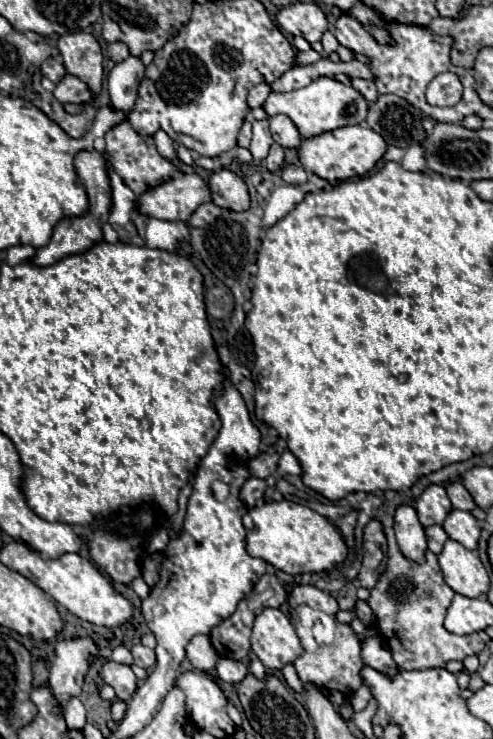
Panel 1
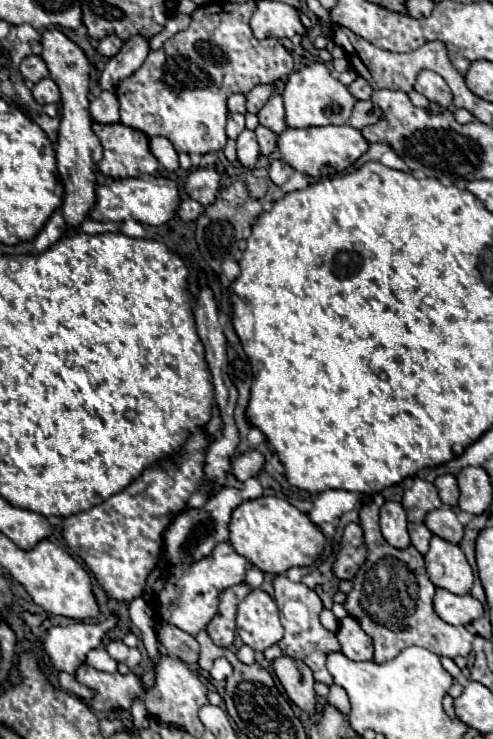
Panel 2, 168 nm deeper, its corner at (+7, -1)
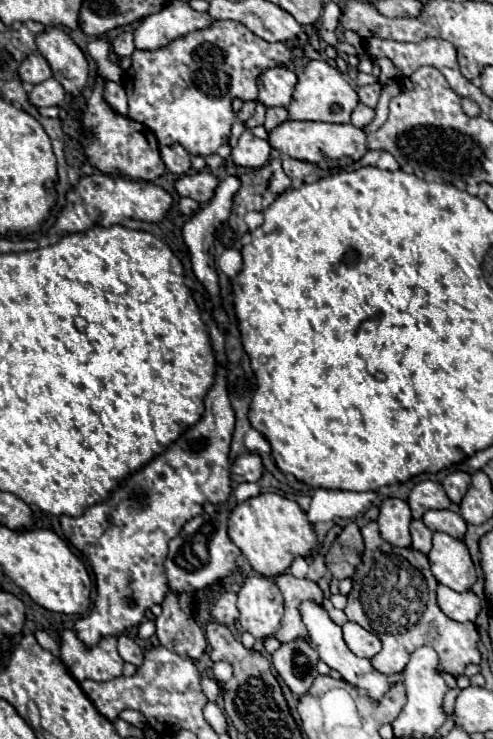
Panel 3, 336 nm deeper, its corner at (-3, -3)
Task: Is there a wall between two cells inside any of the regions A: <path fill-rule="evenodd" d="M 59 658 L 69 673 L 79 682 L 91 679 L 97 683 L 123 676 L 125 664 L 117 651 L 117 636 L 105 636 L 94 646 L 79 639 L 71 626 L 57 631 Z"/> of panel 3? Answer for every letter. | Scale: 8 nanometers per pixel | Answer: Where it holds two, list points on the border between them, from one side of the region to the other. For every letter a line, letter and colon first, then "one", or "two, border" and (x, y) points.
A: one

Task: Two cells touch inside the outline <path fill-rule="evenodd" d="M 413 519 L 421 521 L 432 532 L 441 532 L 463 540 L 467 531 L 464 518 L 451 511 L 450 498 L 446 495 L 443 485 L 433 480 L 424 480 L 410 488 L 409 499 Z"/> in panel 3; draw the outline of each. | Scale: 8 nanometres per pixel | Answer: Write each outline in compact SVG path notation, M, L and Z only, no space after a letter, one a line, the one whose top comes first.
M433 480L421 481L410 488L407 500L413 519L421 519L429 509L449 509L451 503L443 485Z
M429 509L422 515L421 521L432 532L441 532L463 540L467 531L467 524L464 518L457 512L450 509L434 510Z

